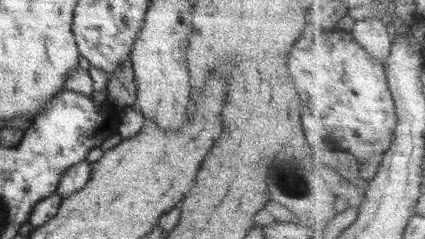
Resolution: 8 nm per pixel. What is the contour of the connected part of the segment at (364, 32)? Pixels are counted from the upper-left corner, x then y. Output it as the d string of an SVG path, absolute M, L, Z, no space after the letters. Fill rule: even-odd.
M367 18L367 20L350 21L347 23L357 42L361 42L369 54L379 58L387 65L387 60L393 52L393 38L382 18Z

